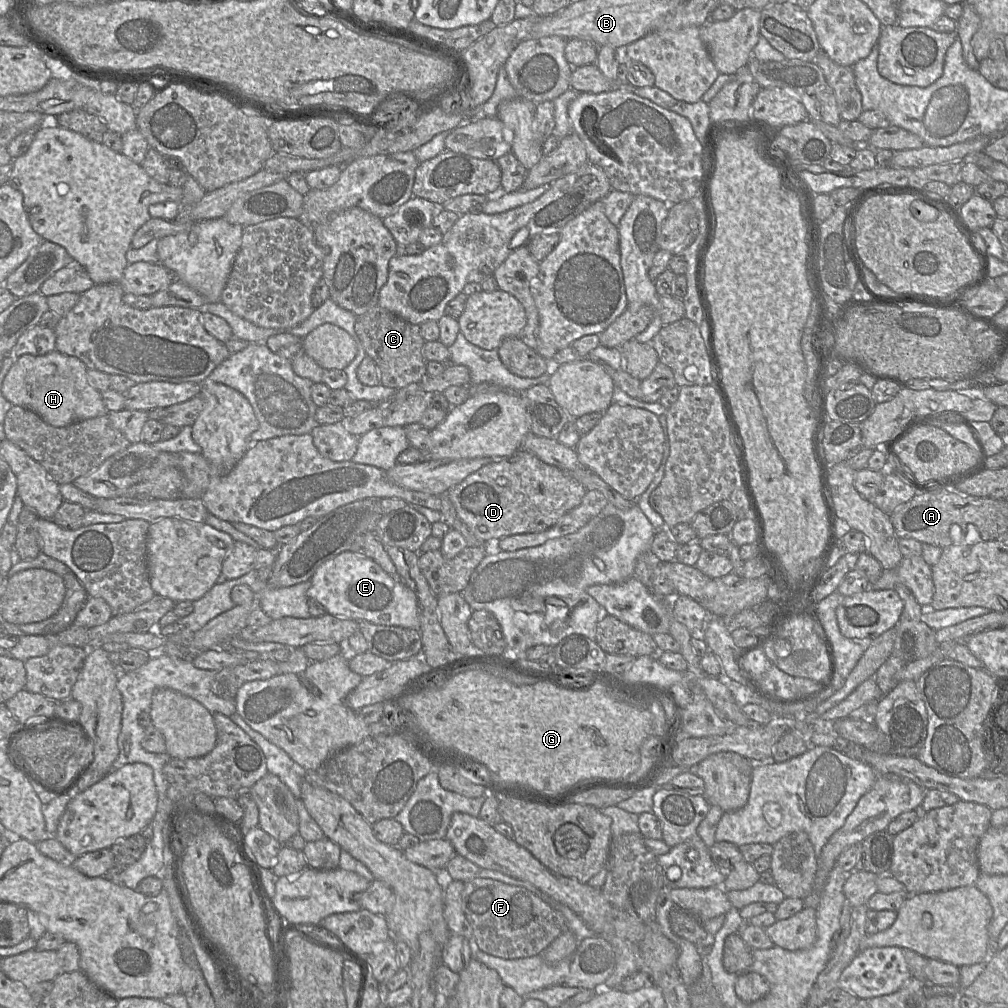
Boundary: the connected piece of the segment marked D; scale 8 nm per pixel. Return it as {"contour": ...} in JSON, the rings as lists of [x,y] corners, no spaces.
{"contour":[[[517,450],[503,461],[487,464],[467,476],[462,482],[447,491],[457,515],[483,544],[511,535],[542,532],[555,525],[567,512],[577,507],[585,493],[584,486],[568,472],[549,465],[534,454]]]}

